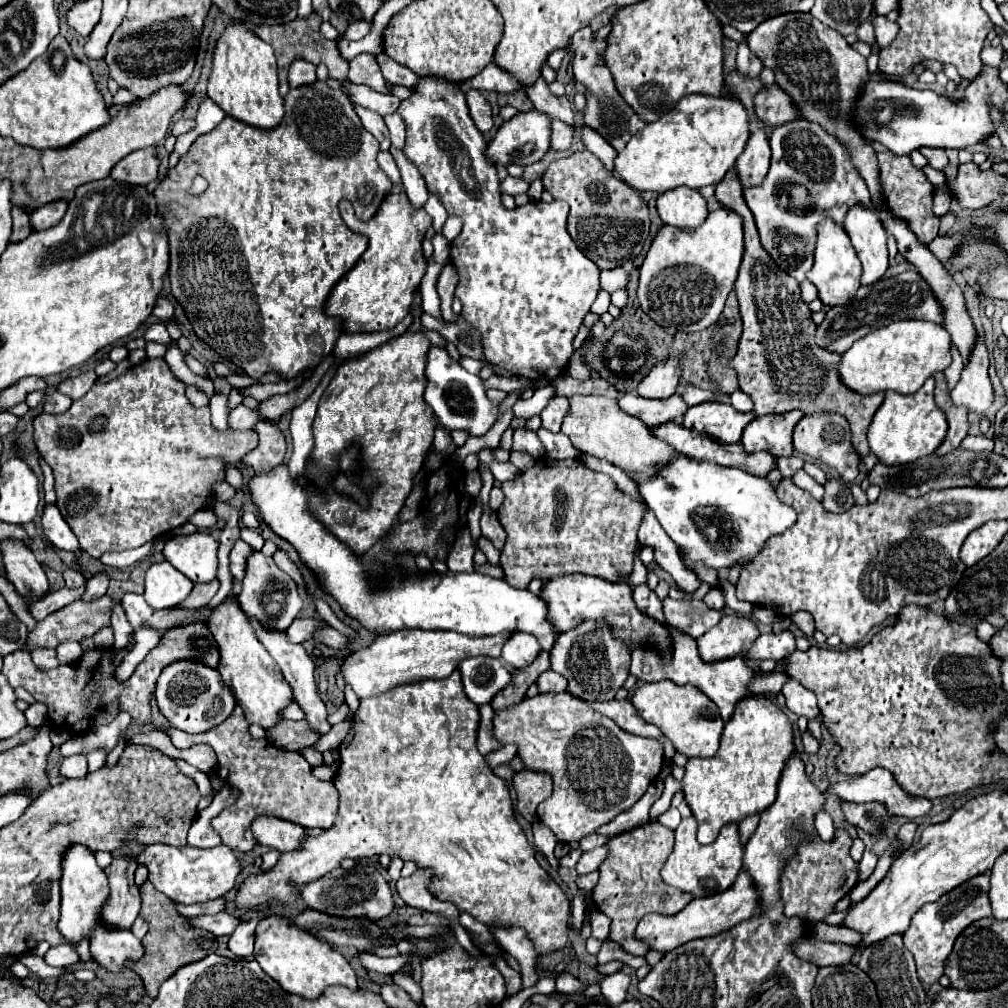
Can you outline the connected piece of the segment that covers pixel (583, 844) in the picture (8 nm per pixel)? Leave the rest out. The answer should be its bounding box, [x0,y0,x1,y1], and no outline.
[579,833,613,853]

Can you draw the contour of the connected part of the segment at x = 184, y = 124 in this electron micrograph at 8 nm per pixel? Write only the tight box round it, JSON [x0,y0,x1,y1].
[171,119,195,137]

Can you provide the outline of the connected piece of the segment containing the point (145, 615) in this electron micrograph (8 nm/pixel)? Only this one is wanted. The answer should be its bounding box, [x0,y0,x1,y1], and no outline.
[123,593,215,631]

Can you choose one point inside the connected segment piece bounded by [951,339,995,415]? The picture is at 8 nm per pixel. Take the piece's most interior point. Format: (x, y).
(974, 390)

